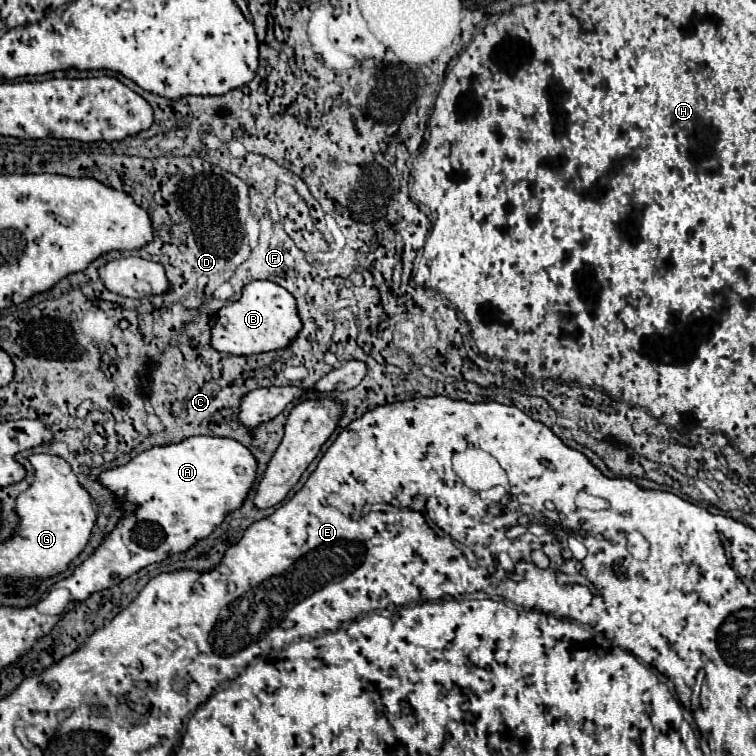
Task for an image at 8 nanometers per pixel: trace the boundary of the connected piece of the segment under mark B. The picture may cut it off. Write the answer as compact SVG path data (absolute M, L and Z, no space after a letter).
M250 281L238 301L216 313L216 321L210 327L210 345L232 355L254 355L286 347L300 329L302 321L296 313L296 301L284 287L272 281Z

